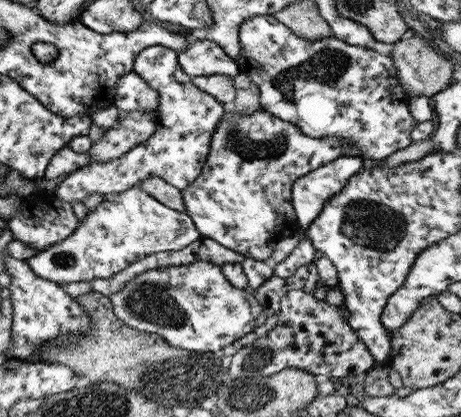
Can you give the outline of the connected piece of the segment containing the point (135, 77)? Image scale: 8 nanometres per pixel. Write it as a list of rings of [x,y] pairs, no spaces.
[[[136,72],[122,74],[116,82],[115,106],[122,112],[150,110],[158,115],[160,95],[148,85]]]

